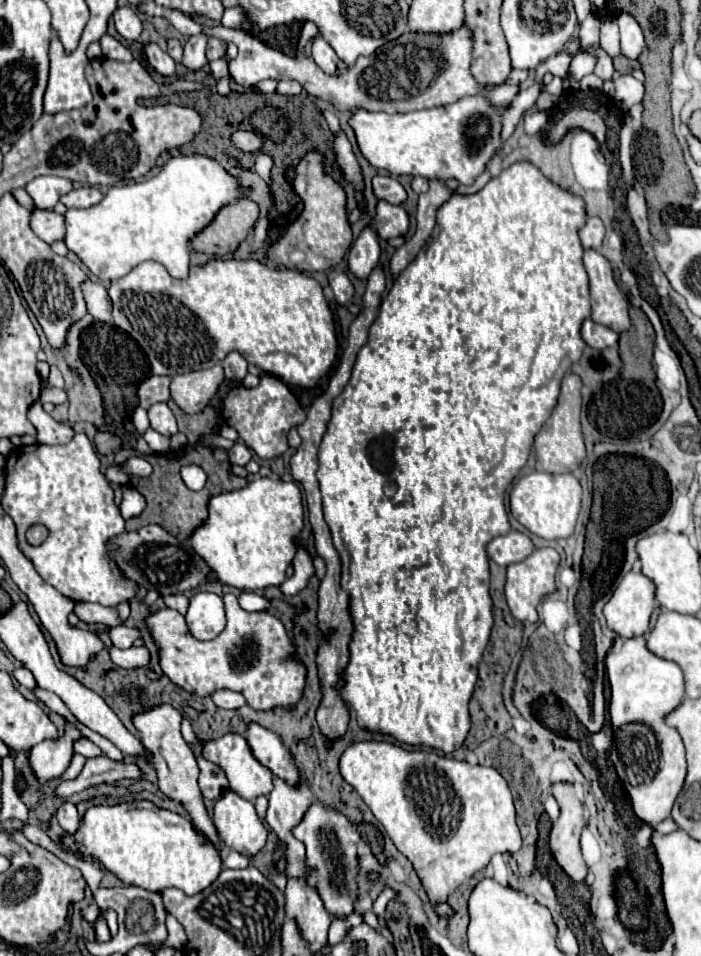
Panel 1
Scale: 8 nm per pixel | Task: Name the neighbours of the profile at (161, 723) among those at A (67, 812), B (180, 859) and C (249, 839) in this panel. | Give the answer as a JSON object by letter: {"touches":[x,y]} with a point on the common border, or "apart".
{"A":"apart","B":{"touches":[204,836]},"C":{"touches":[218,833]}}

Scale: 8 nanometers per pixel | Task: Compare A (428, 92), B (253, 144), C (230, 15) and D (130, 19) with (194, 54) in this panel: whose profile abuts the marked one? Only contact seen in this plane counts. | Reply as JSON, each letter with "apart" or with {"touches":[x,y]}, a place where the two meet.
{"A":{"touches":[199,34]},"B":"apart","C":"apart","D":"apart"}

